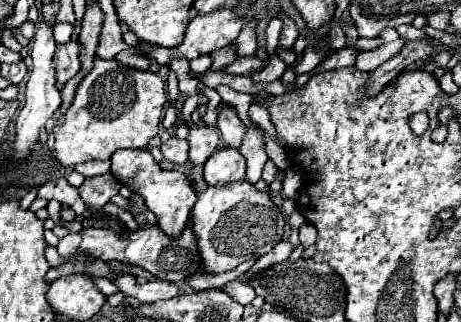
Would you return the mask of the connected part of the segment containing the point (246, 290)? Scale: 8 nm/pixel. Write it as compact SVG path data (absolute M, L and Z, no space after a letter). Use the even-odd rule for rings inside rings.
M227 282L227 286L223 288L229 296L233 296L239 304L247 306L253 298L255 298L255 290L249 284L241 284L241 282Z

